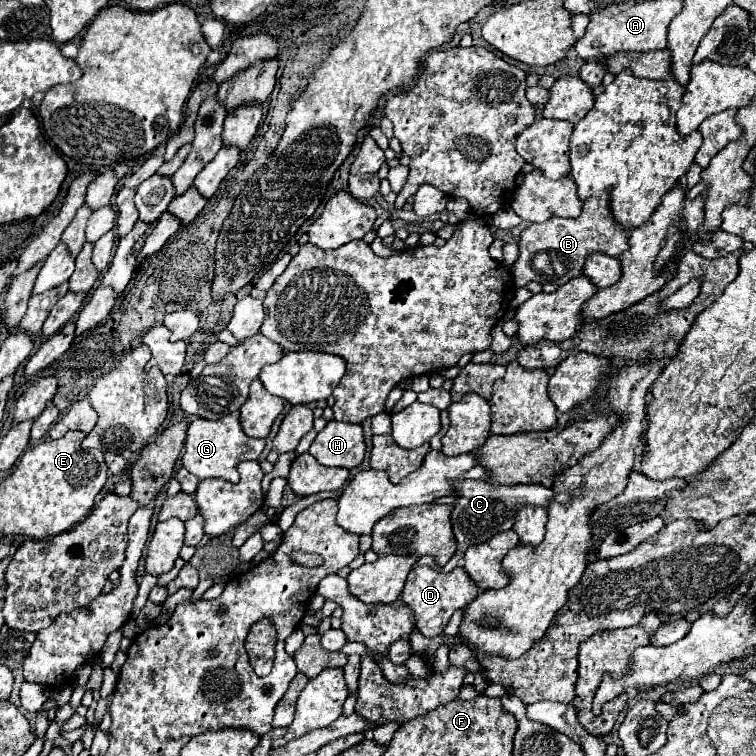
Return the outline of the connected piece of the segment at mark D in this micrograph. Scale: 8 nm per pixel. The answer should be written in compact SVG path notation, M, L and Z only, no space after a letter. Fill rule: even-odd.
M414 567L408 575L404 591L402 591L402 599L416 613L418 631L424 637L440 635L444 631L448 619L452 617L452 613L456 609L472 603L472 599L476 599L476 595L478 595L478 587L470 581L470 575L464 571L464 567L456 567L450 573L440 573L430 567Z

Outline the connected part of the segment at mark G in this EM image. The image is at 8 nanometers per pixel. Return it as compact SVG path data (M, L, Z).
M228 413L220 417L218 421L206 421L206 419L194 419L188 425L186 431L186 441L184 441L184 457L182 457L182 467L188 469L192 475L198 479L208 479L208 477L222 477L230 483L238 483L236 475L236 465L240 461L250 461L258 459L262 449L264 449L264 439L252 439L244 435L240 427L240 419L236 413Z

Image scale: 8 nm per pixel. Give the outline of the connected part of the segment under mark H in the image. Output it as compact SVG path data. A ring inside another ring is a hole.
M330 421L312 441L308 453L324 467L354 469L362 463L366 443L360 425Z

